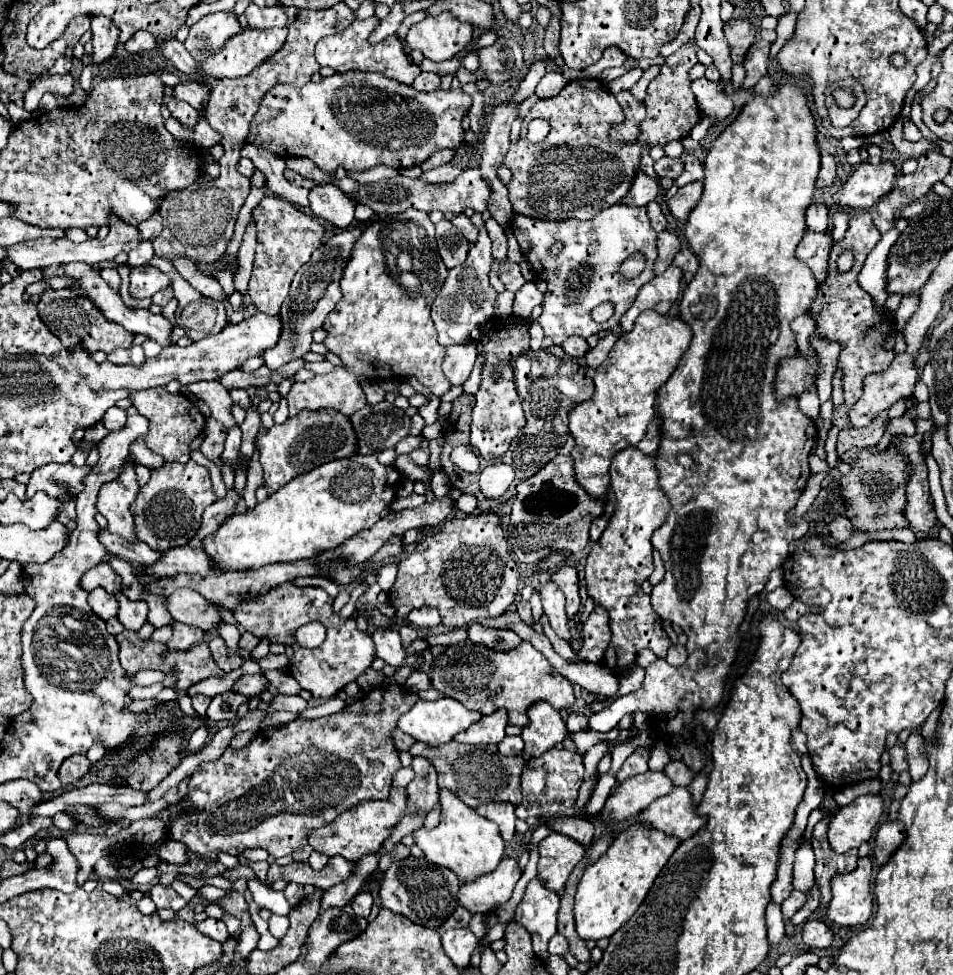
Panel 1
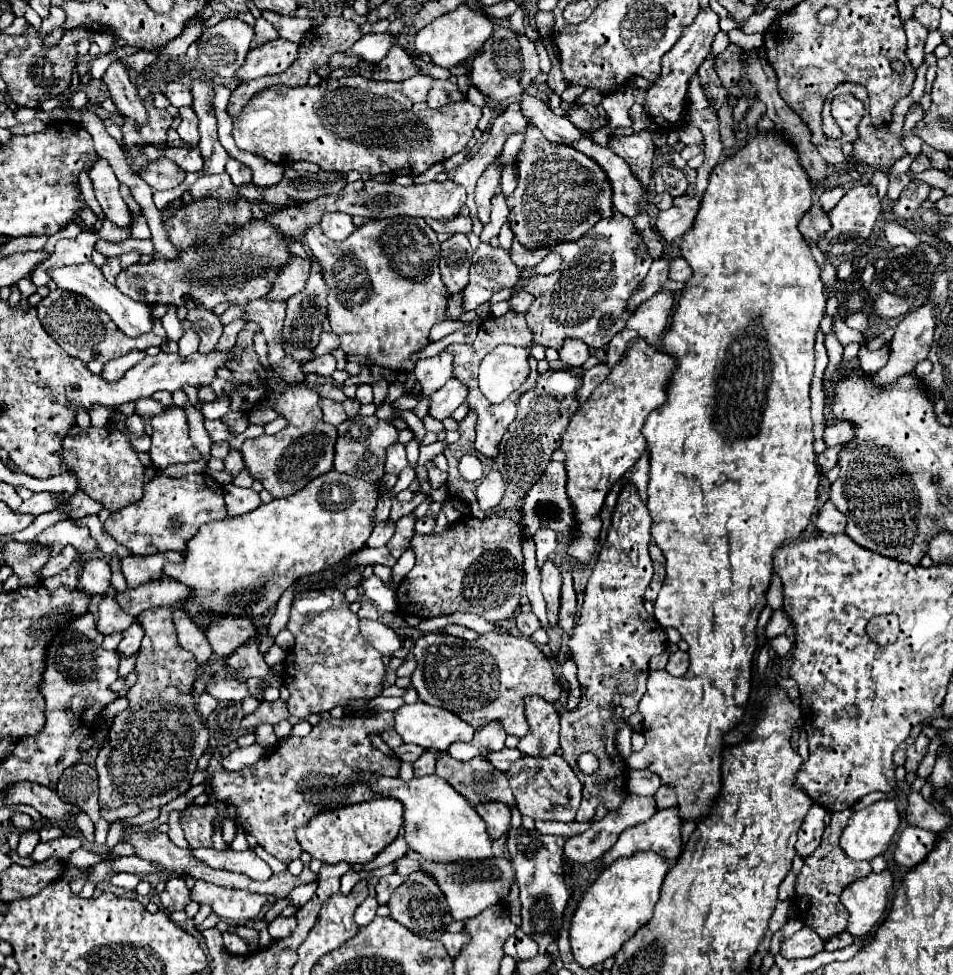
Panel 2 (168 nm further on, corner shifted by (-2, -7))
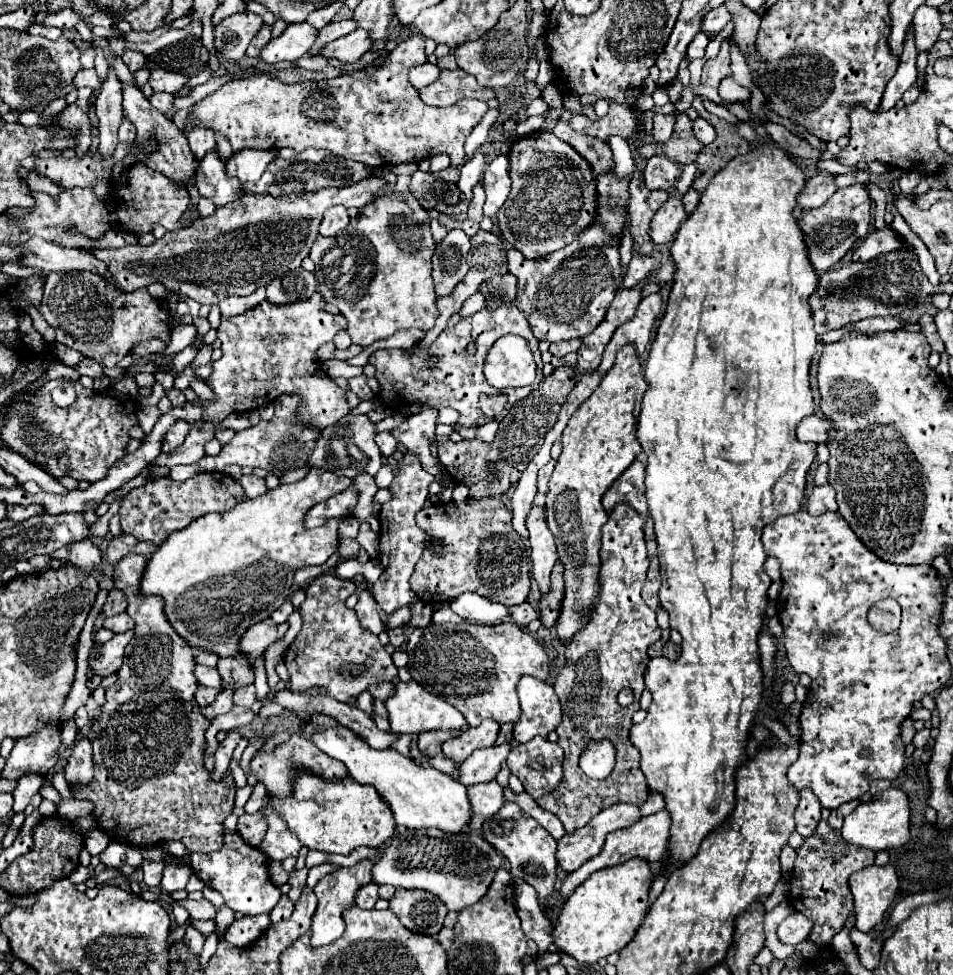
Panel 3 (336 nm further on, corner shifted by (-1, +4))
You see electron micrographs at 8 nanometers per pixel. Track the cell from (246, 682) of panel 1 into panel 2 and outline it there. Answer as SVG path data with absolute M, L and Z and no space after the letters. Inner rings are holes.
M217 680L207 684L205 688L215 700L243 700L245 696L249 696L247 684L241 684L237 680Z

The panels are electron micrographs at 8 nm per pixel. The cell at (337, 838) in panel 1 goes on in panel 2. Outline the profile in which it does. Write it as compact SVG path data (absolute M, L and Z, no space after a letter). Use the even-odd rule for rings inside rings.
M373 796L369 802L359 802L331 812L321 812L313 816L305 828L297 828L297 840L305 852L325 864L349 862L349 864L367 864L389 846L403 826L403 804L393 798Z

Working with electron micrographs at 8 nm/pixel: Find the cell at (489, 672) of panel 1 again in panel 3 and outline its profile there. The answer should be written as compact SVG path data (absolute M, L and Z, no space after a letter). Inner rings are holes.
M430 623L428 627L416 627L408 635L406 653L410 657L408 671L412 679L460 709L470 727L478 727L484 719L516 723L522 715L516 697L520 677L530 675L540 681L550 677L550 661L544 647L516 623Z

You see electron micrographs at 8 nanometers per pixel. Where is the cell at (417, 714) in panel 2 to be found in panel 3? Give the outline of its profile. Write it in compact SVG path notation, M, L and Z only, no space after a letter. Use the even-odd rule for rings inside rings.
M416 681L396 683L396 693L386 701L386 709L388 709L390 725L392 725L394 733L418 735L418 733L424 733L424 731L462 731L462 729L468 727L466 719L462 717L462 713L458 709L454 709L444 699L428 693Z

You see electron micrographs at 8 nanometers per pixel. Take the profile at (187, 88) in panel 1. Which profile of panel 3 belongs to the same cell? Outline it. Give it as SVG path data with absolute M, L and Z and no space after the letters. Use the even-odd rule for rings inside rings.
M154 69L150 73L150 87L154 91L166 91L166 93L180 93L182 87L186 85L188 77L184 73L168 71L168 69Z

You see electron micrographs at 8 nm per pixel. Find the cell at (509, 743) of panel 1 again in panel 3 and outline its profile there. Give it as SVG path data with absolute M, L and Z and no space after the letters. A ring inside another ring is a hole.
M502 743L502 745L492 745L474 751L466 761L460 763L460 773L458 781L464 785L474 785L474 783L486 783L494 779L506 761L512 745Z

